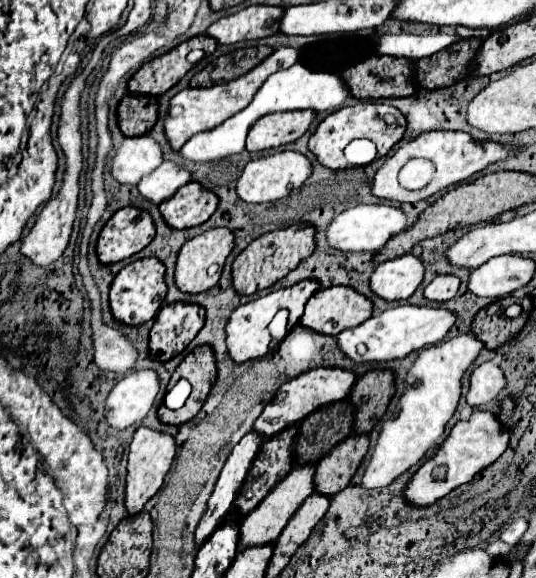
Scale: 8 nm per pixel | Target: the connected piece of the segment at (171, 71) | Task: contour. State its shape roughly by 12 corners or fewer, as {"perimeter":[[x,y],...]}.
{"perimeter":[[192,37],[144,63],[128,81],[136,95],[162,95],[188,71],[192,49],[212,53],[216,41]]}

